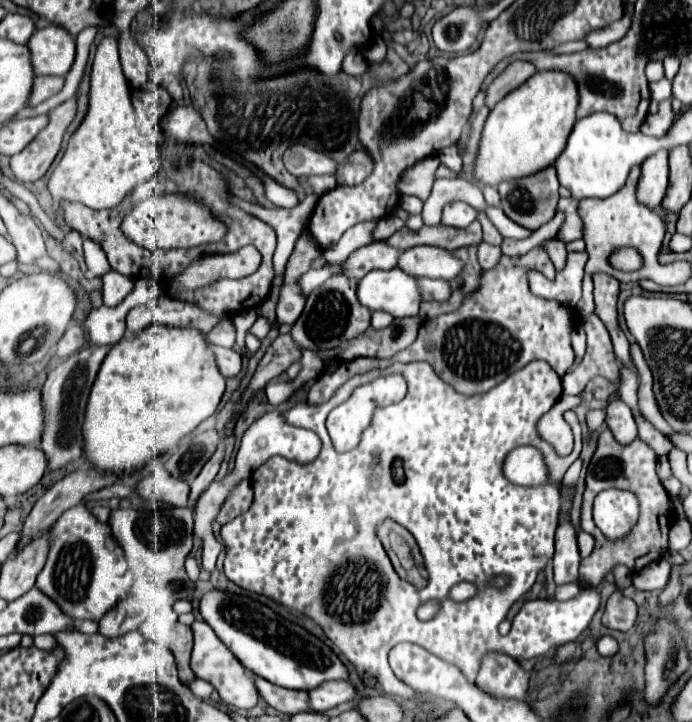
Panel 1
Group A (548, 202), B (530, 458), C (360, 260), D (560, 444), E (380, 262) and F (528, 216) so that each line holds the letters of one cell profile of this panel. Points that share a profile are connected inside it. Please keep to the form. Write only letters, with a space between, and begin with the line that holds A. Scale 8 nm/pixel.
A F
B
C E
D

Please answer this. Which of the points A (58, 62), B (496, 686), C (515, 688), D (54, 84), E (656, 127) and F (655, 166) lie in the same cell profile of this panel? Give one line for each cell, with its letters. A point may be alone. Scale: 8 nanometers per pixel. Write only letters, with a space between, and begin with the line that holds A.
A
B C
D
E
F

